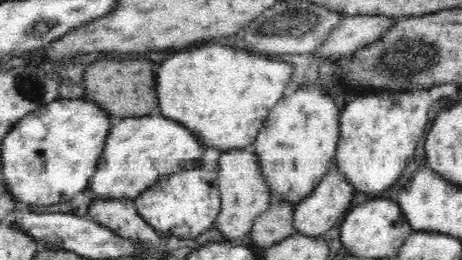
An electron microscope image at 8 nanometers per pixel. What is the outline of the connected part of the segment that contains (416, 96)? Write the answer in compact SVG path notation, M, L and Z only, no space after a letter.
M418 89L402 93L359 93L342 107L334 169L344 173L356 193L380 193L398 181L408 167L408 157L414 155L428 127L430 103L430 94Z

